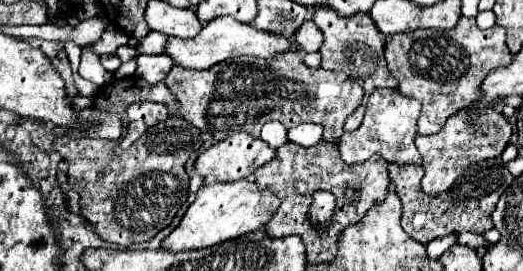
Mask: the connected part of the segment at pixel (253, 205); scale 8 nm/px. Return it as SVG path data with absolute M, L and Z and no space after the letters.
M240 179L232 183L210 183L202 185L196 193L194 203L184 213L178 227L162 241L162 249L170 253L190 251L190 249L204 249L218 245L222 241L230 241L242 237L246 233L254 233L264 227L270 217L278 209L278 199L272 191L262 191L256 187L254 179Z

